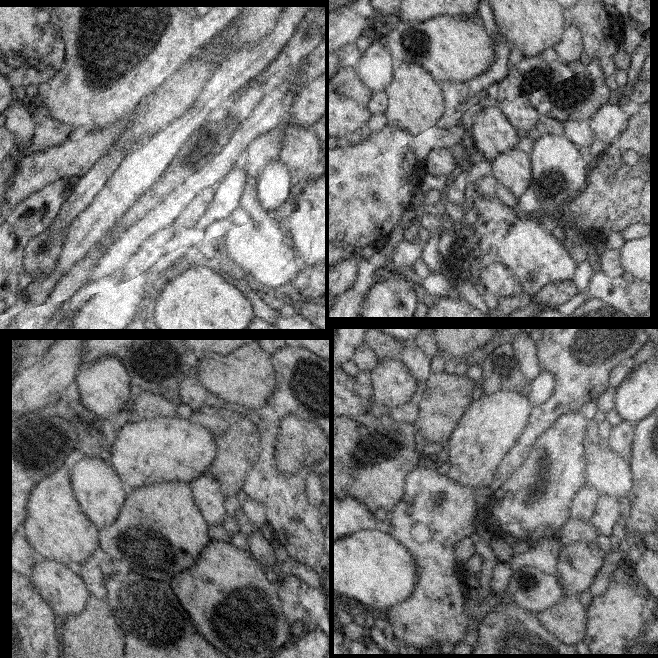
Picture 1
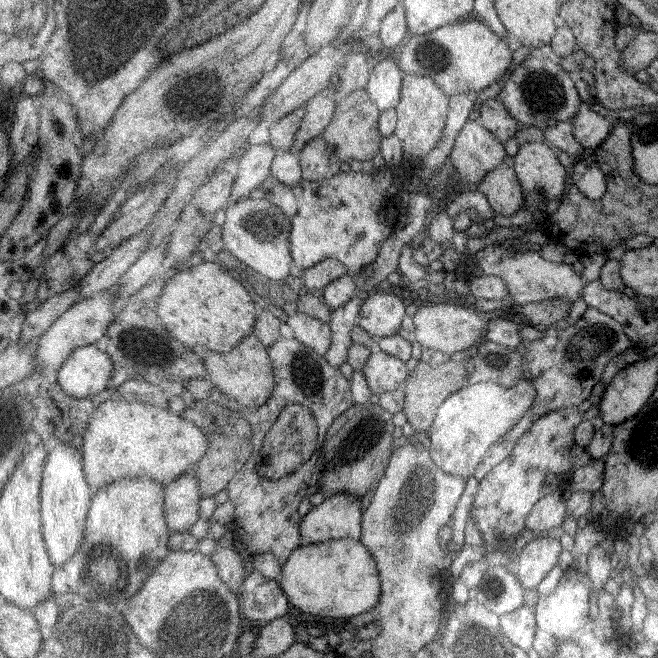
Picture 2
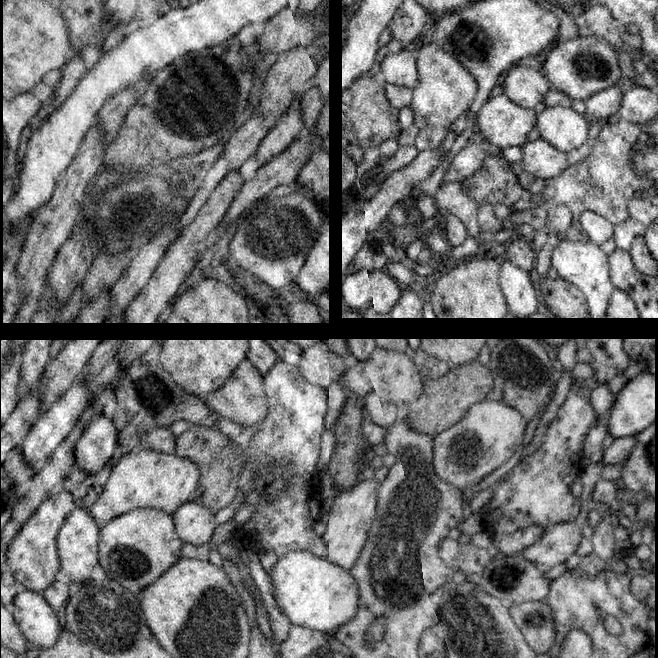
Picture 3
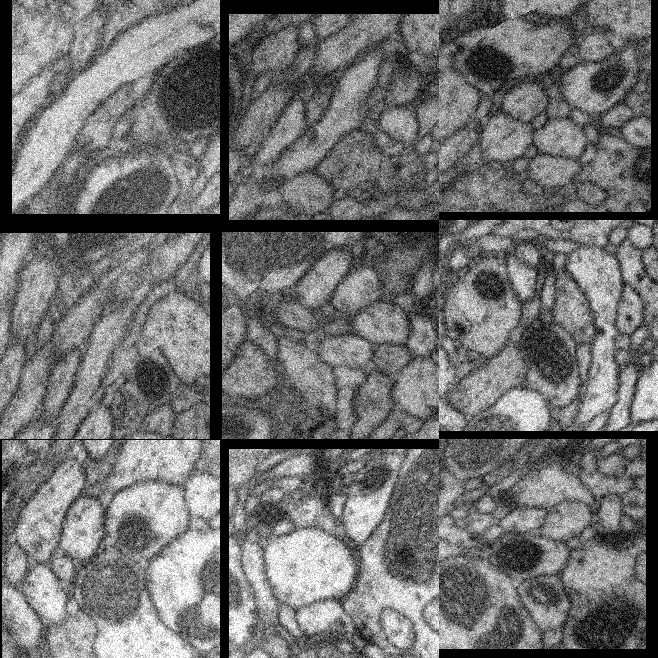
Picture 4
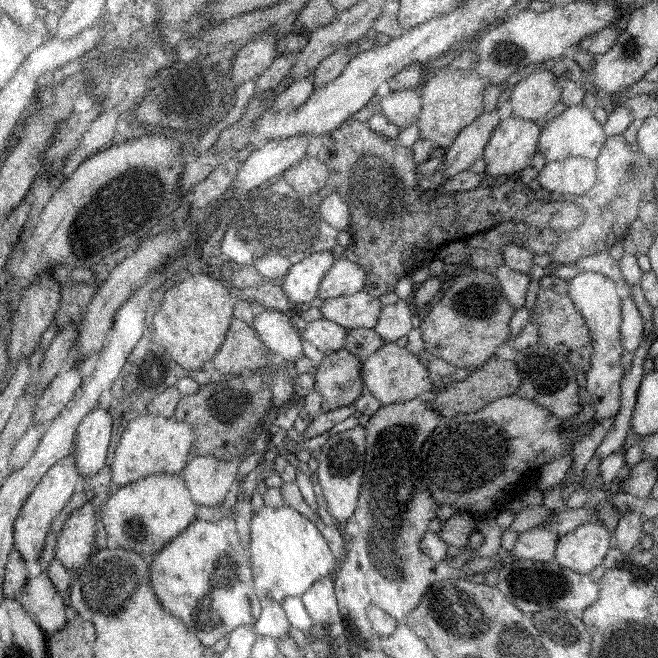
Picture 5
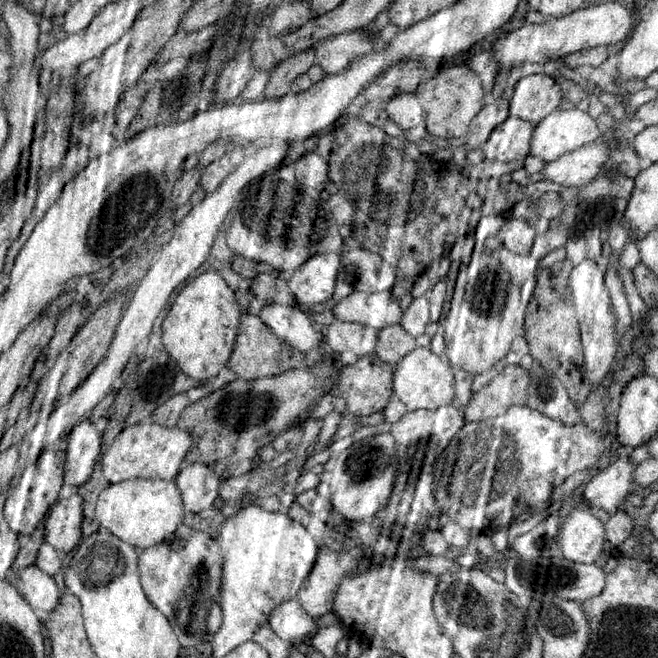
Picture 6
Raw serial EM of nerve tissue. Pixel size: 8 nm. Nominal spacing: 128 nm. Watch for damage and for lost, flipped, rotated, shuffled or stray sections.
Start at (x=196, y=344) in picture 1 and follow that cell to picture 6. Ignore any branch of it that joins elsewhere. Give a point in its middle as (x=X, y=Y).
(x=201, y=326)

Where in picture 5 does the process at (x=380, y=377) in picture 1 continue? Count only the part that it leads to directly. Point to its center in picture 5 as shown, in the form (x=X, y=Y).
(x=394, y=376)

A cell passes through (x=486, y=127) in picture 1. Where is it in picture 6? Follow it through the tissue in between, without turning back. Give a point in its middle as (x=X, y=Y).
(x=511, y=142)

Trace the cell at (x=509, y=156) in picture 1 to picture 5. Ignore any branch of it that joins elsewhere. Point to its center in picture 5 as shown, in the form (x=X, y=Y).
(x=576, y=177)

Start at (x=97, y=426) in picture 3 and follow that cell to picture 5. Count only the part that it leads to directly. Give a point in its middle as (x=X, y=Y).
(x=94, y=438)

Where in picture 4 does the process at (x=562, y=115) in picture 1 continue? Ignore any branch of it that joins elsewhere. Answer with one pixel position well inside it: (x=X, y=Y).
(x=591, y=87)

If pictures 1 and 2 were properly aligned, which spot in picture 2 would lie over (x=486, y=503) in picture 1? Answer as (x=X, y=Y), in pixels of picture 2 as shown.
(x=460, y=500)

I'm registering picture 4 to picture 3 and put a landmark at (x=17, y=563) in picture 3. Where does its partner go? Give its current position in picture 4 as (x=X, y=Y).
(x=26, y=537)

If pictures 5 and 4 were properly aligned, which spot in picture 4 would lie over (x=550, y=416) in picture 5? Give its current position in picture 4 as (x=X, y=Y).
(x=558, y=404)

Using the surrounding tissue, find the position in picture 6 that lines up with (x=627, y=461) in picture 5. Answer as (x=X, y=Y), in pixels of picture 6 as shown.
(x=616, y=472)

